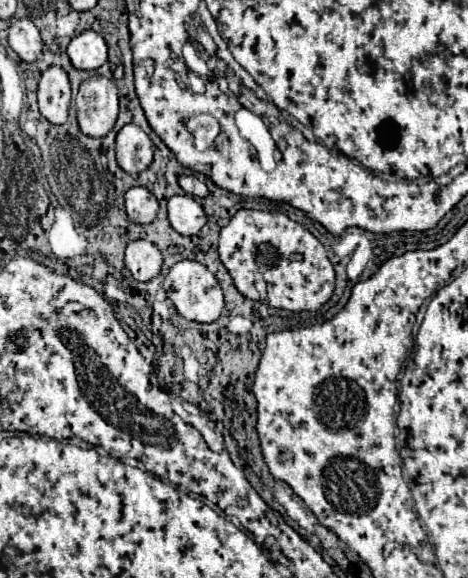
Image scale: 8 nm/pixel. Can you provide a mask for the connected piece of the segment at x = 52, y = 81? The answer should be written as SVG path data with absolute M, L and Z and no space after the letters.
M48 66L38 82L38 108L52 124L64 124L70 106L68 74L60 66Z

